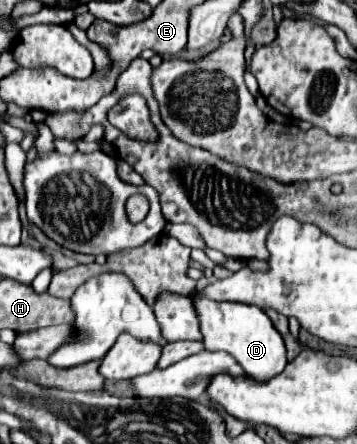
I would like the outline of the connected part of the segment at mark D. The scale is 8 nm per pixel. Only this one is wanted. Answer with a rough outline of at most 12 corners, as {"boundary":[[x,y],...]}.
{"boundary":[[191,295],[207,351],[267,381],[285,345],[255,305]]}

